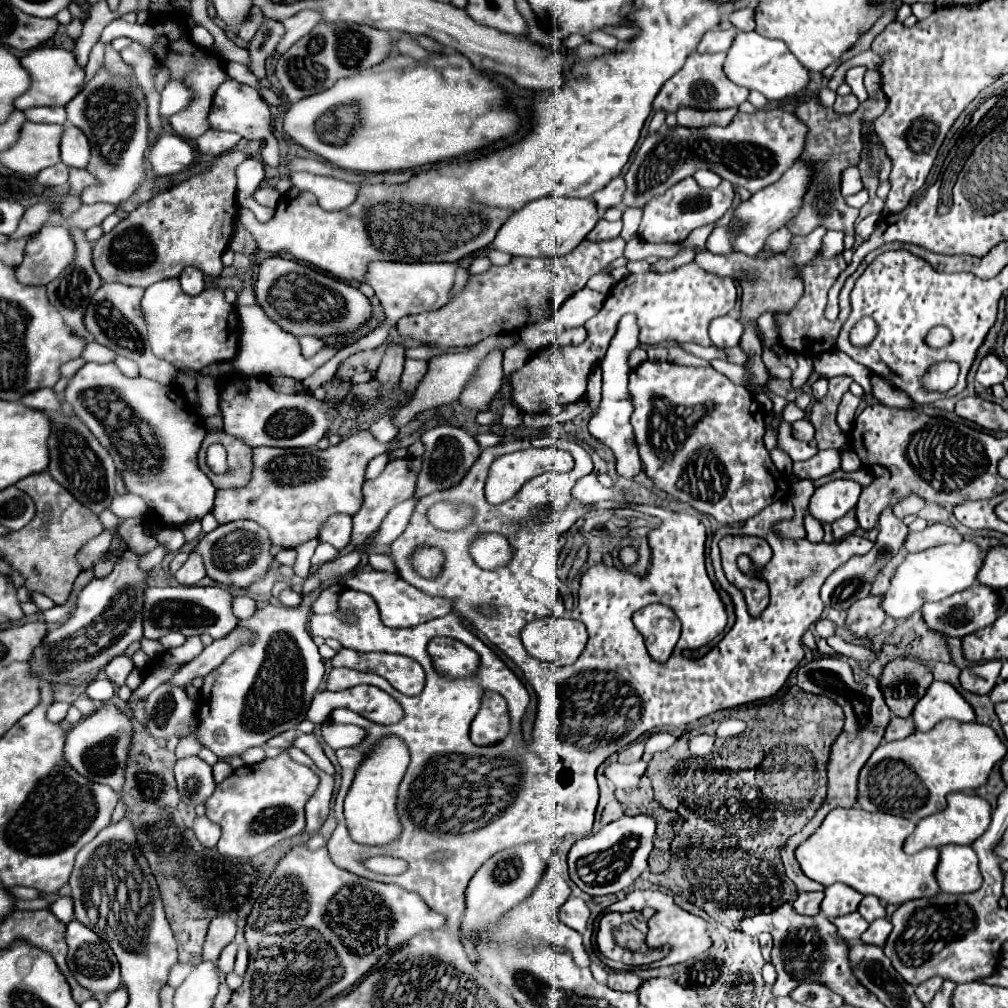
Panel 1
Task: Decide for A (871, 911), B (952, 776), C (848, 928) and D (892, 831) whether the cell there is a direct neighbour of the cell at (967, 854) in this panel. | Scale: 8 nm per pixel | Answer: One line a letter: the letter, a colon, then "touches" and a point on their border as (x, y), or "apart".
A: apart
B: apart
C: apart
D: touches (935, 869)

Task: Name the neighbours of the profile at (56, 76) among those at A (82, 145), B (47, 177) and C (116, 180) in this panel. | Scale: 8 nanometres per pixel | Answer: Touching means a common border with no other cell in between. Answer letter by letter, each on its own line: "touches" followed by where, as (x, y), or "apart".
A: apart
B: apart
C: touches (76, 94)

